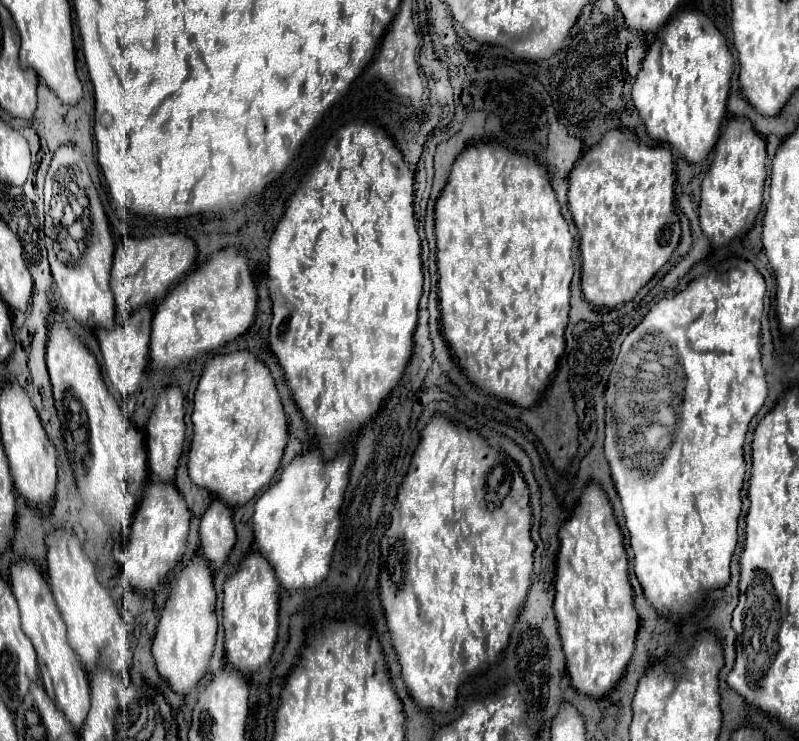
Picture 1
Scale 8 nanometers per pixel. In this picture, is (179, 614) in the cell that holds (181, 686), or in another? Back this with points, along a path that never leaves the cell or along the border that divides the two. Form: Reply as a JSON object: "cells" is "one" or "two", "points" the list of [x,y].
{"cells":"one","points":[[185,668]]}

